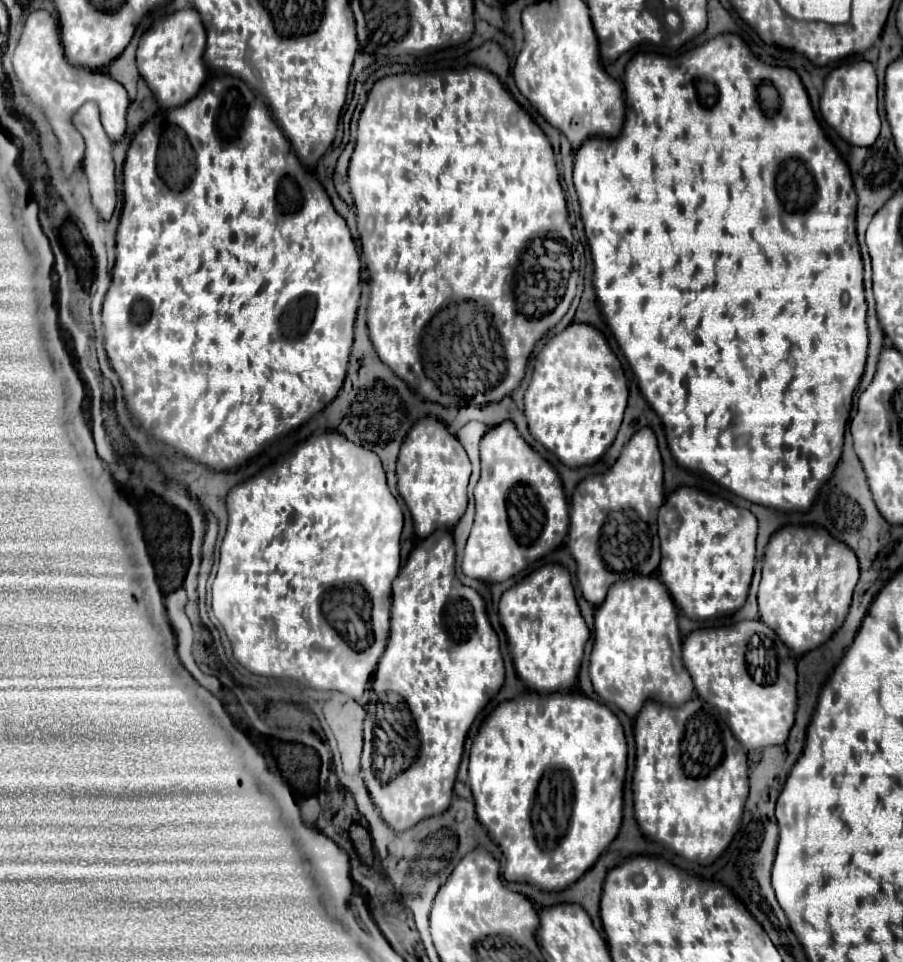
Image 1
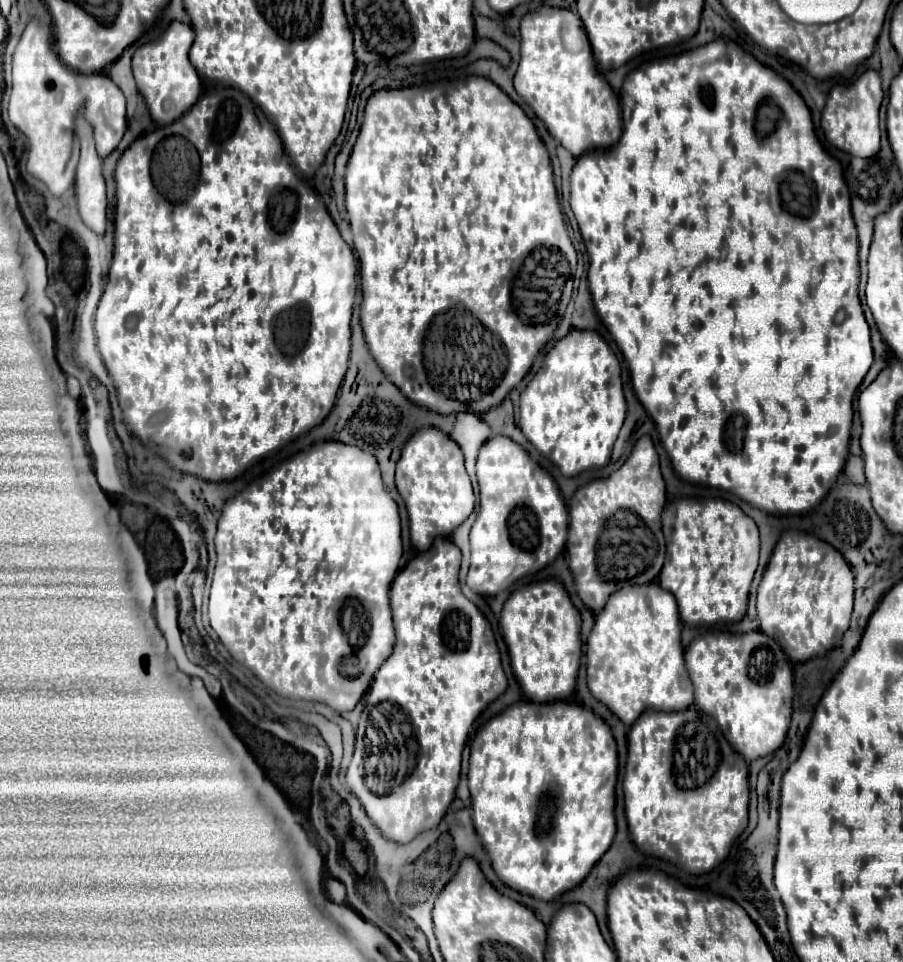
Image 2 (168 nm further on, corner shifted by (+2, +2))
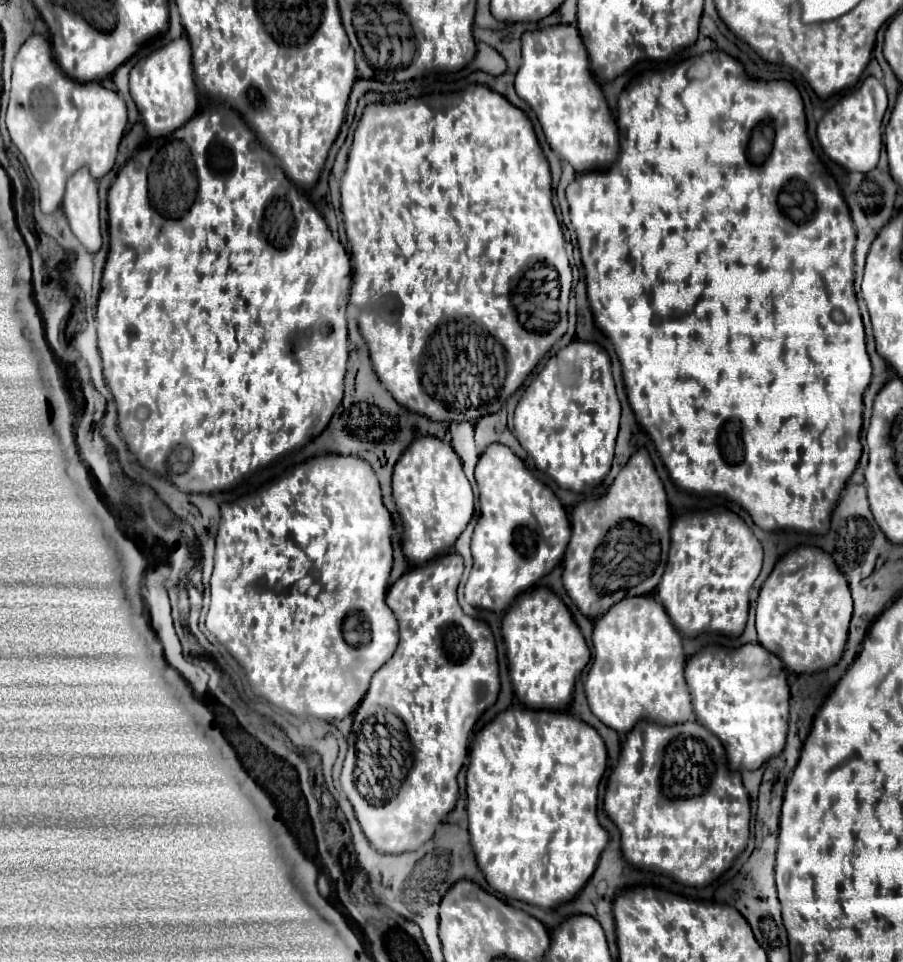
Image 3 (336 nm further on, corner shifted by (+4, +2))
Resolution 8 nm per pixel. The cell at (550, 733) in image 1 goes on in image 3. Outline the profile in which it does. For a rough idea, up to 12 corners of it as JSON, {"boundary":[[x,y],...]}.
{"boundary":[[508,708],[476,734],[468,830],[486,882],[570,902],[608,832],[600,734]]}

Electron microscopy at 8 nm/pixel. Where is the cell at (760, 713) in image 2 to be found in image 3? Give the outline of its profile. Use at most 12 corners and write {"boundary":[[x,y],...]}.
{"boundary":[[760,644],[686,664],[698,724],[730,770],[786,744],[790,690]]}

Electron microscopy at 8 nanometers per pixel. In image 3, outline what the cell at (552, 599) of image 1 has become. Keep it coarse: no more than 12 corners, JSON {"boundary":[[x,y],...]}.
{"boundary":[[546,588],[506,610],[516,698],[564,710],[590,660],[568,608]]}

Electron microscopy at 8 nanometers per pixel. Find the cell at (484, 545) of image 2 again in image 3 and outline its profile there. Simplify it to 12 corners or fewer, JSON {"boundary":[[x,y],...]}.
{"boundary":[[504,444],[480,456],[464,598],[502,612],[562,562],[570,522]]}

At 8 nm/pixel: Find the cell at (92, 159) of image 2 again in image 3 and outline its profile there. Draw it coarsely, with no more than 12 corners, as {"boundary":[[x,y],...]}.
{"boundary":[[86,168],[70,176],[64,216],[88,252],[102,246],[98,182]]}

